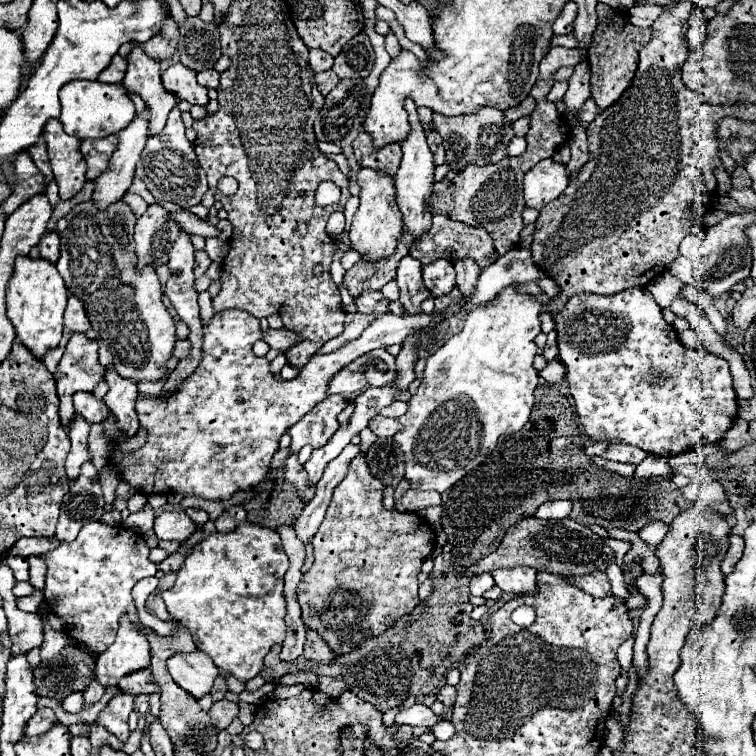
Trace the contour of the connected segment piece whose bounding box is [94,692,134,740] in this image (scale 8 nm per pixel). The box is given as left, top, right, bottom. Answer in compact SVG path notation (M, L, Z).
M116 694L106 708L98 714L94 724L104 726L108 732L112 732L116 738L126 740L130 736L130 728L128 728L128 716L132 712L132 704L134 704L134 696L130 694Z

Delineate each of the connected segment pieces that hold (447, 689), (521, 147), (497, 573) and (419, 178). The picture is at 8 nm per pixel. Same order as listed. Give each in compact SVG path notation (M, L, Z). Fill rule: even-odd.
M450 684L442 686L440 692L436 694L436 698L438 698L446 708L452 708L452 704L454 704L454 700L456 700L456 686L450 686Z
M514 137L506 146L506 151L509 156L522 155L526 150L526 140L524 137Z
M518 566L518 568L498 568L492 572L496 586L500 586L506 594L512 596L534 596L538 590L536 584L536 570Z
M404 100L404 110L408 112L408 122L410 122L410 132L408 132L408 140L404 140L402 146L402 162L400 168L394 176L394 184L396 184L396 202L398 208L402 210L404 216L404 230L412 232L414 238L422 236L428 228L430 228L430 220L432 214L428 210L428 198L432 194L432 186L434 186L434 156L432 150L426 144L426 134L422 128L422 122L418 120L418 112L416 112L416 104L412 104L412 100Z

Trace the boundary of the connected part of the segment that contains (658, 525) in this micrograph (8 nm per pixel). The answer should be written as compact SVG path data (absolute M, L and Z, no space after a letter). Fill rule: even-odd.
M652 520L638 532L638 536L642 540L646 540L648 544L658 544L666 536L666 532L668 532L668 524L664 524L660 520Z

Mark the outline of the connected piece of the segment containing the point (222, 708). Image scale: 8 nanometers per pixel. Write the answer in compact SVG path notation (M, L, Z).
M220 700L214 702L212 708L208 710L208 716L212 720L216 720L216 728L228 728L230 722L238 716L238 704L236 702L228 702L228 700Z

